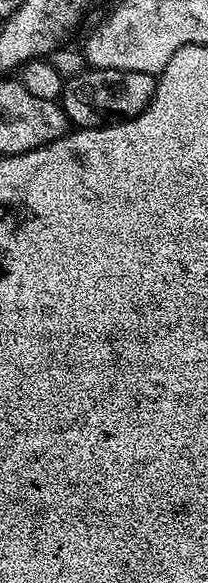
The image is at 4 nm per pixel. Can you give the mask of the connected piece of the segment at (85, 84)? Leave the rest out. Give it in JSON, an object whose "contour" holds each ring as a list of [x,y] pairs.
{"contour":[[[87,69],[79,77],[71,77],[61,84],[61,108],[74,128],[109,127],[122,119],[133,119],[147,109],[157,92],[158,76],[134,71]]]}

